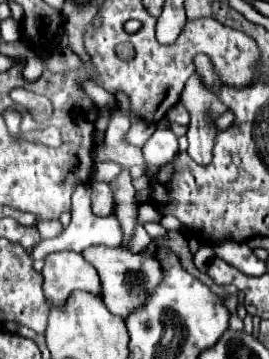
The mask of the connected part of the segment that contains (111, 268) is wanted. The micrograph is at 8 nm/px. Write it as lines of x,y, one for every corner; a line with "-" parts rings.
88,247
82,251
82,255
96,267
100,281
102,281
102,301
106,303
108,311
112,315
118,315
126,319
130,311
138,311
142,303
146,301
146,295
162,283
162,265
156,257
148,257
142,253
130,253
122,247

